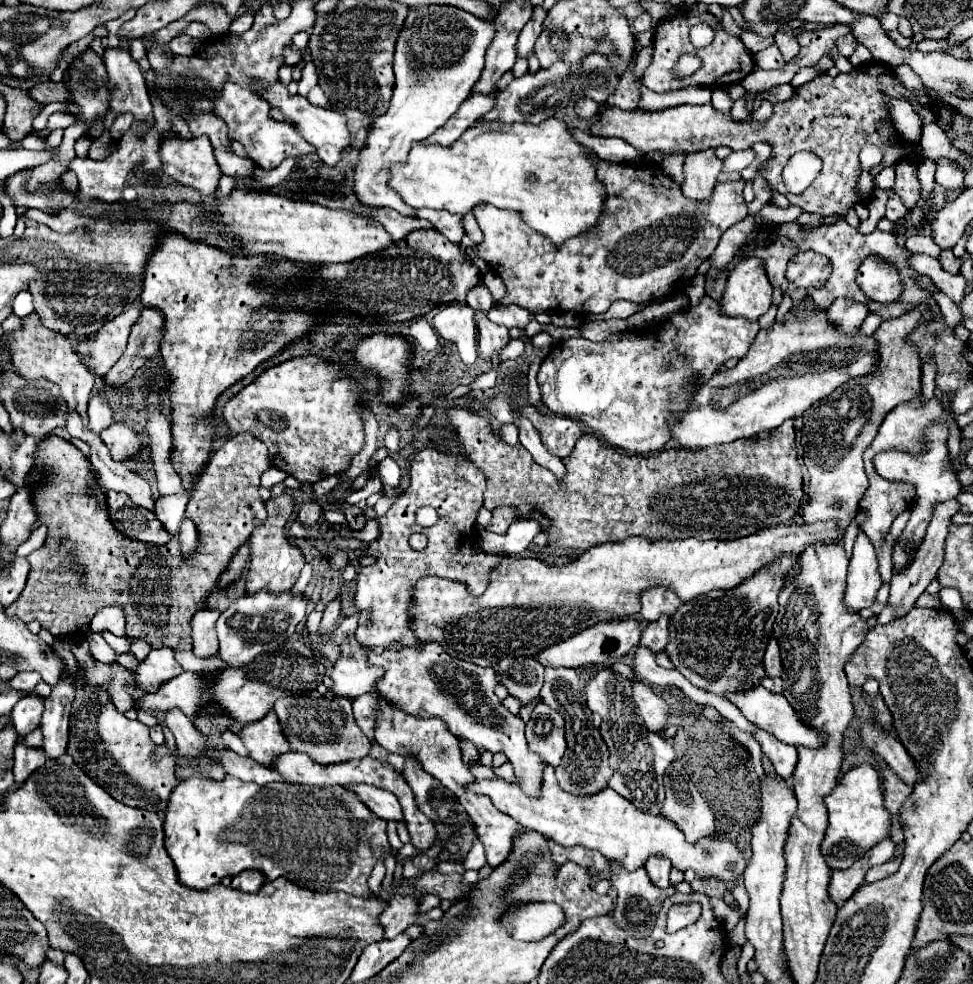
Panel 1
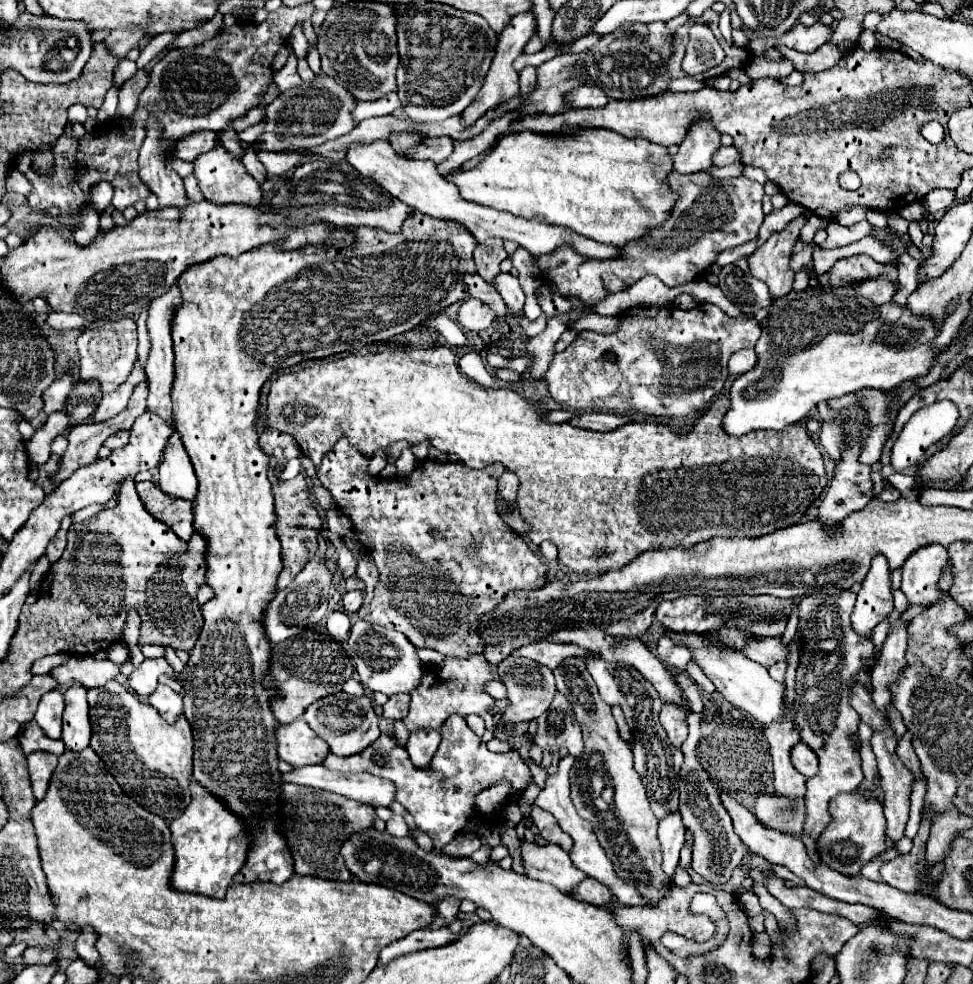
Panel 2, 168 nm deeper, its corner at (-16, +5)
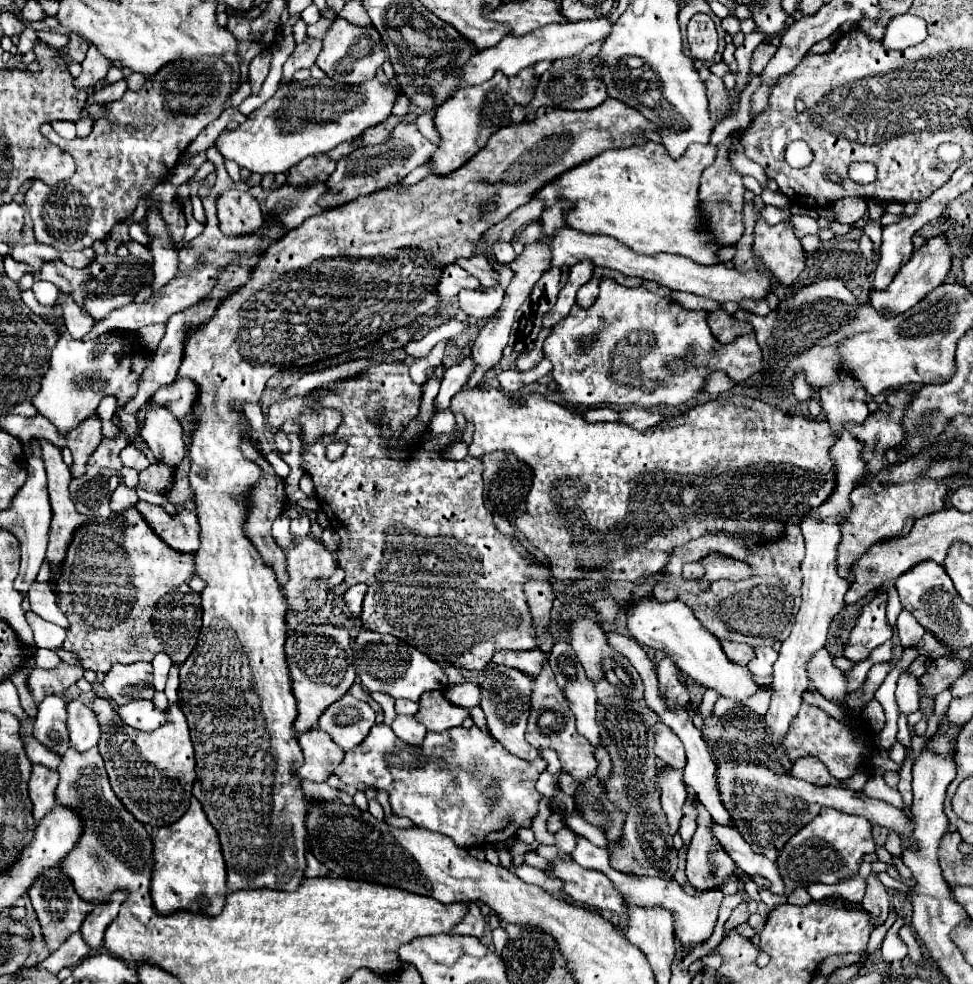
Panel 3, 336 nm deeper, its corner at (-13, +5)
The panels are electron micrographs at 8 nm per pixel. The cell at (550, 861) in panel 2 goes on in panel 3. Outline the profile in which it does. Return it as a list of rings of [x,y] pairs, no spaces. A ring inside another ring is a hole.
[[[555,859],[553,871],[547,875],[559,877],[565,883],[563,891],[569,893],[577,903],[593,905],[601,911],[615,911],[619,914],[620,928],[623,930],[627,927],[627,909],[623,907],[621,895],[617,895],[617,889],[613,889],[613,883],[603,873],[583,869],[575,861]]]

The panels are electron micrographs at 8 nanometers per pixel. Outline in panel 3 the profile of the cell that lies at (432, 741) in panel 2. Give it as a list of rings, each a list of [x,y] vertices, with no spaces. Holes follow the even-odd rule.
[[[397,715],[389,727],[399,739],[403,739],[409,745],[419,745],[427,733],[425,725],[421,725],[413,715]]]

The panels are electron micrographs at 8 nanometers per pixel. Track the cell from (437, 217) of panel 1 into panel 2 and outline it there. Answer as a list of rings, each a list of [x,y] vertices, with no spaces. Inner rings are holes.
[[[372,141],[372,143],[354,143],[352,147],[348,147],[346,153],[346,161],[362,175],[374,179],[378,185],[382,185],[386,191],[390,191],[394,197],[398,197],[400,201],[404,201],[406,205],[410,205],[412,209],[426,213],[430,217],[436,219],[446,219],[446,221],[456,221],[460,225],[464,225],[472,237],[480,243],[486,241],[490,237],[500,237],[500,239],[512,239],[516,241],[520,247],[524,247],[528,253],[532,255],[542,255],[542,253],[550,253],[558,247],[562,247],[564,243],[572,245],[580,255],[588,257],[588,259],[612,259],[620,255],[620,249],[614,245],[604,245],[586,237],[580,237],[578,233],[566,229],[566,227],[556,227],[556,225],[548,225],[540,219],[524,219],[524,217],[516,217],[512,213],[504,213],[498,209],[488,209],[484,205],[476,205],[472,201],[466,201],[458,195],[456,185],[452,185],[450,181],[446,181],[440,173],[438,173],[438,165],[434,161],[416,161],[416,159],[402,159],[398,157],[388,141]]]

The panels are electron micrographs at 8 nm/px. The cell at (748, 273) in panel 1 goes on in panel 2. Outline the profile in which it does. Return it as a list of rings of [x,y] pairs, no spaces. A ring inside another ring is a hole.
[[[804,215],[796,217],[782,231],[772,233],[772,237],[748,257],[752,275],[768,285],[772,299],[784,297],[792,291],[794,273],[790,271],[788,263],[792,255],[792,245],[798,239],[804,223]]]

